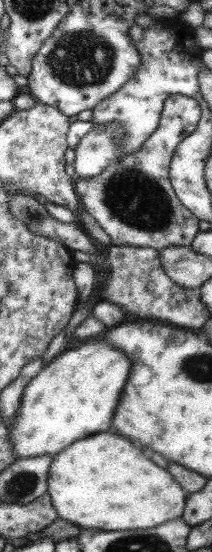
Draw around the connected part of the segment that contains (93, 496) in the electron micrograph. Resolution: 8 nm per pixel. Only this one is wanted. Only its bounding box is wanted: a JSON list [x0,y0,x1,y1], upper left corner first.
[46,433,185,529]

